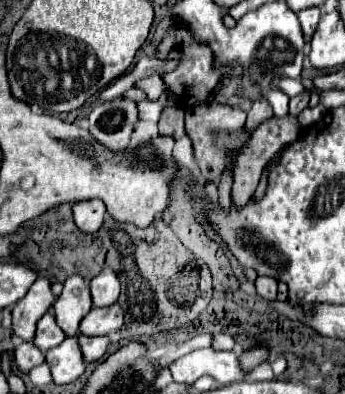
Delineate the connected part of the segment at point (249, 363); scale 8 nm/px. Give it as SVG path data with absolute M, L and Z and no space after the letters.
M261 346L261 348L253 348L253 350L247 350L247 352L243 352L243 366L247 366L247 372L249 372L253 366L265 362L267 356L269 356L269 352L267 352L265 346Z

